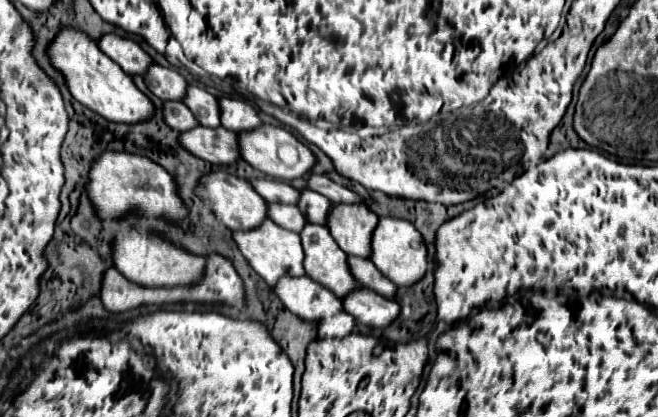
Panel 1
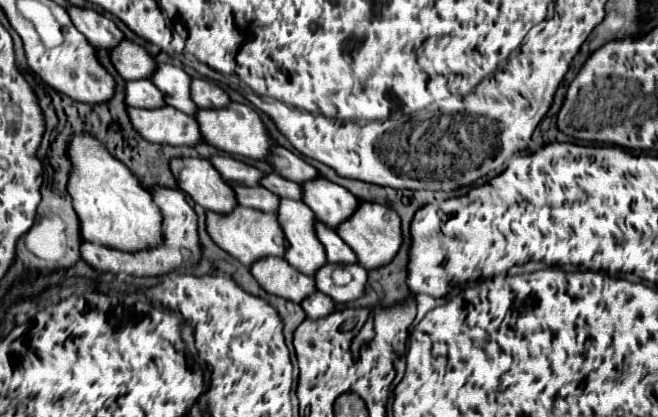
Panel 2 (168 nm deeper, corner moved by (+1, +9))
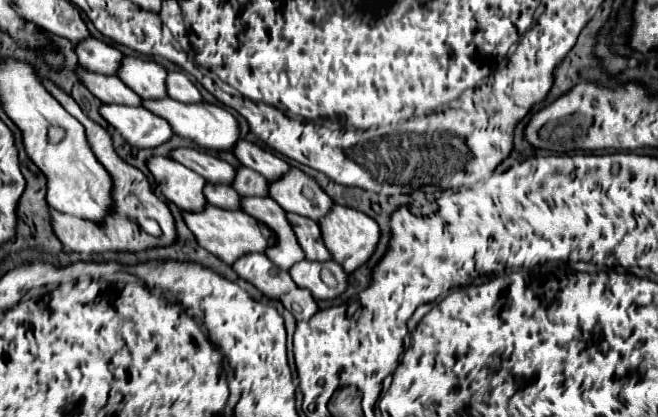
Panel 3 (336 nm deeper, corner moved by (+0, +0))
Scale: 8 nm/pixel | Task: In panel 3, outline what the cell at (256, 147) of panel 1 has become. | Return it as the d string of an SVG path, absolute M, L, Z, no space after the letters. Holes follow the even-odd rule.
M159 98L159 100L141 100L141 106L145 110L149 110L151 114L163 118L173 134L181 136L181 138L189 138L193 140L197 146L201 148L207 148L207 150L233 150L235 142L239 140L239 124L237 120L221 106L213 106L213 104L205 104L205 102L199 102L199 104L183 104L183 102L177 102L173 98Z

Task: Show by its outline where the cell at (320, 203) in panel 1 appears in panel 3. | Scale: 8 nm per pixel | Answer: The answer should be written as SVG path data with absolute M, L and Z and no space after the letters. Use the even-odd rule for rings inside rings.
M245 166L235 168L233 188L241 196L267 196L267 180L261 174L257 174Z

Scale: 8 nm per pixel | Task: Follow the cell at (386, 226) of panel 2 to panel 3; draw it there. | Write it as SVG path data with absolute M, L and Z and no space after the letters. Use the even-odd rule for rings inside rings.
M335 204L327 216L323 216L319 222L321 228L321 236L323 236L323 244L329 250L331 258L343 266L345 272L353 272L357 270L361 264L365 264L369 260L369 256L373 254L377 242L379 242L379 226L375 222L371 222L369 216L353 210L353 208L345 208Z

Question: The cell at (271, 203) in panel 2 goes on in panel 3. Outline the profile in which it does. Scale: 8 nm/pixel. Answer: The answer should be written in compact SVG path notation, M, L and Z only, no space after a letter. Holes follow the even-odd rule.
M207 182L205 188L203 188L203 196L213 206L227 208L227 210L239 210L241 196L229 184L211 184L211 182Z

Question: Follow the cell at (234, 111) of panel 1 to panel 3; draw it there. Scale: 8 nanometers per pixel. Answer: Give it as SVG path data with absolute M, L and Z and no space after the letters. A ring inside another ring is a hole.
M167 72L167 94L179 102L201 102L197 86L183 72Z

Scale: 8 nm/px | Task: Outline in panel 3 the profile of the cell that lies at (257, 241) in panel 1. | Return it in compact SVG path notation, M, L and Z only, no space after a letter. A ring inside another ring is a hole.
M205 206L201 212L183 212L183 220L187 228L193 232L199 246L227 264L235 262L241 254L265 252L265 248L271 246L271 240L267 238L273 236L271 230L241 210L223 210L217 206Z

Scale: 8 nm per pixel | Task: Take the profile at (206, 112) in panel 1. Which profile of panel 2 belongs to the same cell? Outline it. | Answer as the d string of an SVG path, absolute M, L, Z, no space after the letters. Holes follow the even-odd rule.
M160 63L160 73L156 73L152 83L156 83L156 87L168 97L168 105L188 115L198 113L200 107L192 101L192 93L190 93L192 77L182 67Z

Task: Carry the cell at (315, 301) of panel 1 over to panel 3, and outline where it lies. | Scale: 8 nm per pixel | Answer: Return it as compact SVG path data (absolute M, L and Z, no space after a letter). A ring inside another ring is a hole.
M243 254L237 258L237 262L233 262L233 270L239 274L239 278L247 280L269 298L279 298L295 288L295 282L289 278L289 274L273 266L265 254Z

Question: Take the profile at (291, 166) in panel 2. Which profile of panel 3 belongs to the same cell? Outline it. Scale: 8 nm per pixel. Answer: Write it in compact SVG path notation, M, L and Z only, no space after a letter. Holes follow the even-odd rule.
M241 138L241 140L233 146L233 154L235 154L235 158L237 158L243 166L259 172L259 174L265 176L267 180L279 178L281 174L285 174L285 170L289 170L289 164L287 164L285 160L277 158L273 152L263 150L261 146L257 146L255 142L249 142L249 140L245 140L245 138Z

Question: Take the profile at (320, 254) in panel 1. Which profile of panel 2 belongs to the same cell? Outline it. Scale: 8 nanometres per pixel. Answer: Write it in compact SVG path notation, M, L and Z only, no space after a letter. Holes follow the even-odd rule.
M282 199L278 221L288 239L288 255L284 255L284 259L292 267L300 269L300 273L316 275L316 271L324 267L328 259L324 253L324 245L316 235L316 217L312 209L300 201Z

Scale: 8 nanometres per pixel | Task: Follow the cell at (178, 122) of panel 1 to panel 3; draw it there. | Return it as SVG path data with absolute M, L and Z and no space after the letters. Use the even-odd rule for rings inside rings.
M77 66L75 74L83 82L83 86L89 88L89 92L93 96L97 96L101 102L125 104L125 106L141 106L141 98L133 90L129 90L129 86L125 86L117 76L95 74L95 72L89 72L83 66Z

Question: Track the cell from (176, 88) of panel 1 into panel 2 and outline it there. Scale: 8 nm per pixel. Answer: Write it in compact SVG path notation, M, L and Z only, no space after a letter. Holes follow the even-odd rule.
M124 41L124 45L120 45L120 49L112 49L110 55L116 71L128 81L152 79L158 67L156 59L146 49L132 41Z

